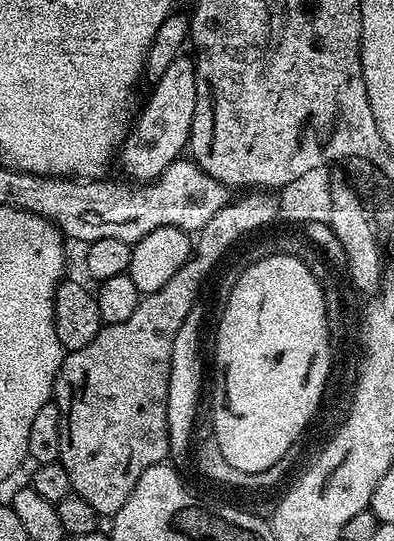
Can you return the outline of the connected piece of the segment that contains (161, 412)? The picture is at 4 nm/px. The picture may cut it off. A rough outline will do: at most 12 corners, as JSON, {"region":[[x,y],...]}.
{"region":[[258,190],[202,228],[128,322],[54,383],[71,489],[110,518],[169,457],[172,344],[218,259],[279,219]]}

